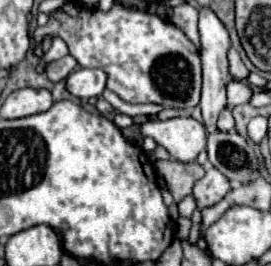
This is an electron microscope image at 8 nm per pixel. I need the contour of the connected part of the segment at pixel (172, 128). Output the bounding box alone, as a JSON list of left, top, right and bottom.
[140,118,206,162]

